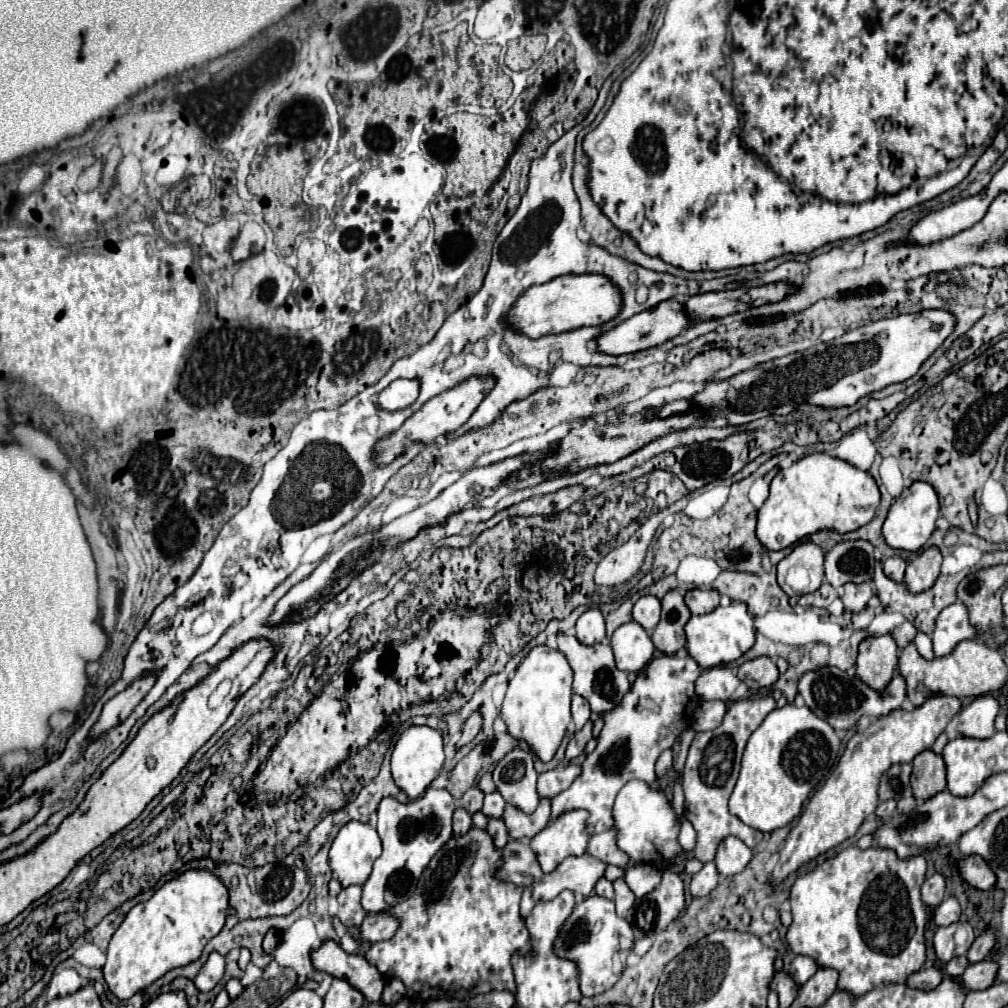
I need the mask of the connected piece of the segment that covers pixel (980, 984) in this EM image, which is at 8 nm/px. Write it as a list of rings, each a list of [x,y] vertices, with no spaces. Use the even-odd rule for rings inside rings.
[[[984,959],[964,971],[962,983],[966,985],[966,989],[988,989],[996,983],[994,973],[998,973],[998,965],[994,965],[994,961],[990,959]]]

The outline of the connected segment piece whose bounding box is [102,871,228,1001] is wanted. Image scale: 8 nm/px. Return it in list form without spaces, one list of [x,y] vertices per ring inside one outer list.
[[[188,871],[162,885],[146,903],[132,907],[110,939],[106,965],[102,967],[104,981],[112,995],[122,1001],[130,999],[164,973],[196,961],[204,945],[222,931],[226,909],[228,889],[208,871]]]

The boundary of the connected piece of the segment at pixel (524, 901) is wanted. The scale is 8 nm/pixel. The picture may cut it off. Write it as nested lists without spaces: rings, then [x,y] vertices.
[[[527,887],[523,891],[520,902],[520,914],[524,920],[530,914],[535,905],[536,901],[532,899],[532,890],[530,889],[530,887]]]

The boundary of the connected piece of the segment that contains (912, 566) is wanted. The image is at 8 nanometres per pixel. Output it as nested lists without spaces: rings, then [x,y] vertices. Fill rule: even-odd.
[[[936,547],[924,549],[916,559],[912,559],[906,565],[906,577],[904,585],[910,589],[910,593],[922,593],[934,585],[934,581],[940,575],[942,555]]]

